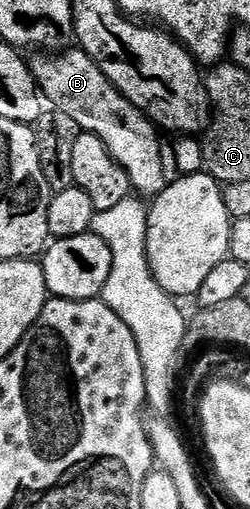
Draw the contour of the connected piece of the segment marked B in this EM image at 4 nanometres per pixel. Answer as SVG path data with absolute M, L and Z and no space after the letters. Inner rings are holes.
M68 49L62 52L61 57L55 53L39 53L34 57L36 59L34 60L32 58L29 63L31 74L35 76L35 82L39 84L39 90L45 96L46 102L48 104L56 103L54 106L58 108L58 110L64 111L64 113L66 113L66 115L69 117L73 117L73 121L77 121L80 132L97 136L100 141L107 146L107 151L111 154L111 156L114 157L117 162L119 162L121 169L125 169L125 173L131 178L132 188L134 188L134 190L138 192L140 196L154 197L161 194L161 192L167 188L169 176L167 176L166 169L163 168L163 143L161 140L159 140L160 132L157 130L155 124L152 123L151 118L149 118L148 115L137 105L133 105L131 102L129 102L129 100L122 93L120 93L119 90L112 85L112 83L110 83L110 81L105 77L105 73L102 71L102 69L100 69L99 64L96 63L94 59L88 57L86 51L82 49Z

